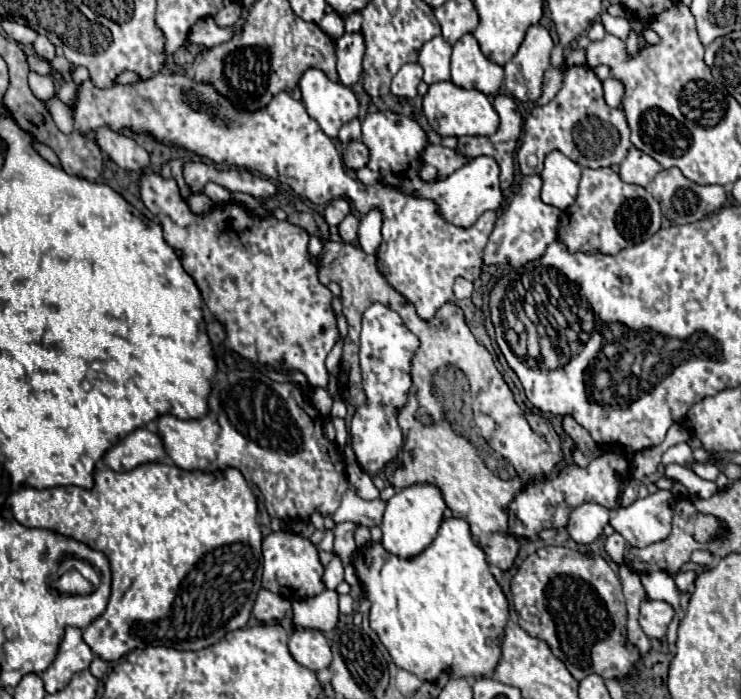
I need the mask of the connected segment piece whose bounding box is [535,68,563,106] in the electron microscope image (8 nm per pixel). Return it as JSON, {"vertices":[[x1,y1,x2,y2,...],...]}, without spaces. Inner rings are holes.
{"vertices":[[549,68,545,72,545,78,543,78,543,92,541,96,537,98,537,106,545,106,547,102,551,102,561,86,561,78,563,78,563,70,561,68]]}

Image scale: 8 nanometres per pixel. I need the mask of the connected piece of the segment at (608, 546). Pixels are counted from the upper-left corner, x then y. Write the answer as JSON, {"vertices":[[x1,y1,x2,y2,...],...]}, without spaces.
{"vertices":[[613,532,605,542,605,550,617,564,621,564,625,558,625,538,619,532]]}

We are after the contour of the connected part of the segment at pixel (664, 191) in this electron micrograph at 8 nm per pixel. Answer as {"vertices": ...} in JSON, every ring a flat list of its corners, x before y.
{"vertices":[[669,168,669,170,661,170,655,180,651,182,651,194,657,198,657,202,661,204,663,216,667,216,673,224,691,224,697,222,701,218,705,218,711,212,719,210,725,202,725,192,723,186,699,186,691,180,687,180,679,168]]}

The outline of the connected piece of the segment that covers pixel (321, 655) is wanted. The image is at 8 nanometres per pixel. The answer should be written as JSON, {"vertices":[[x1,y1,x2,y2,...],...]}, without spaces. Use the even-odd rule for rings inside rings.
{"vertices":[[295,630,289,638,289,650,301,666,313,672,329,668,333,660,329,640,319,630]]}

